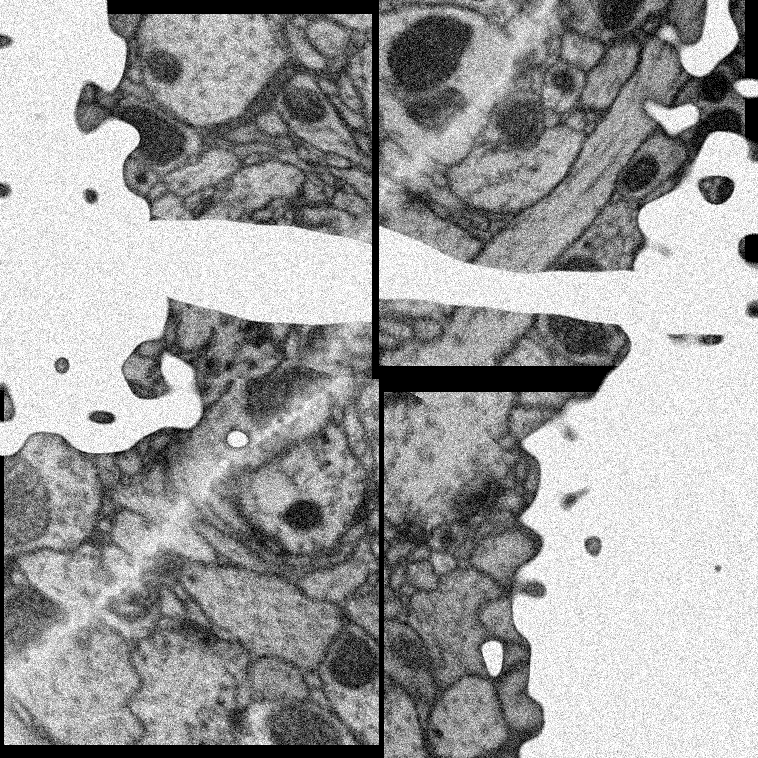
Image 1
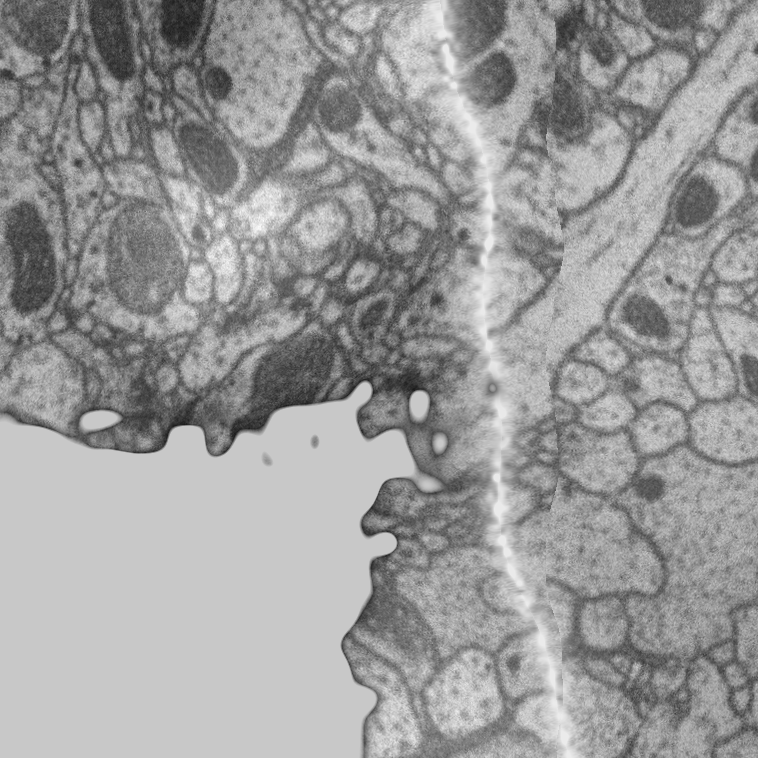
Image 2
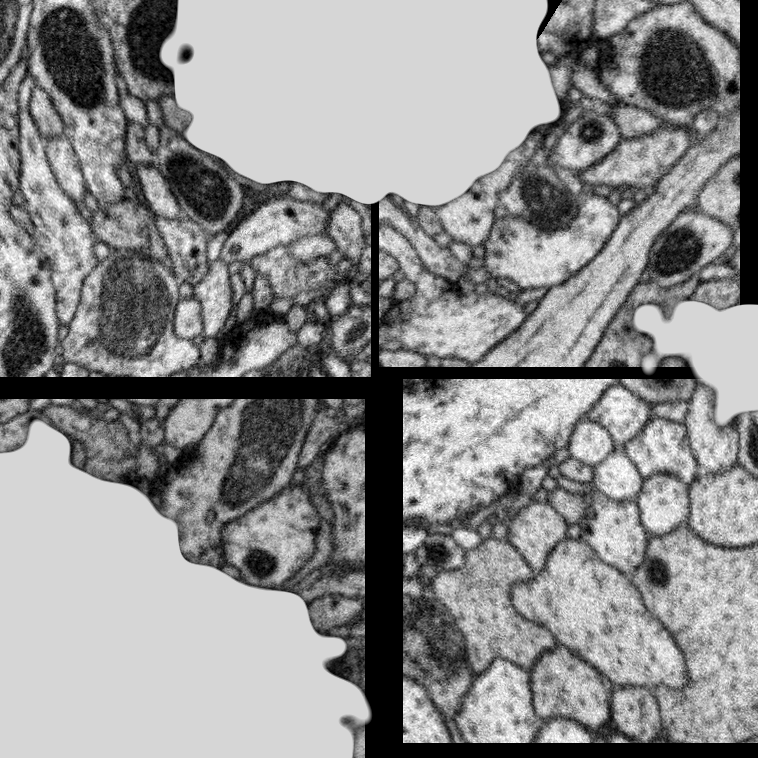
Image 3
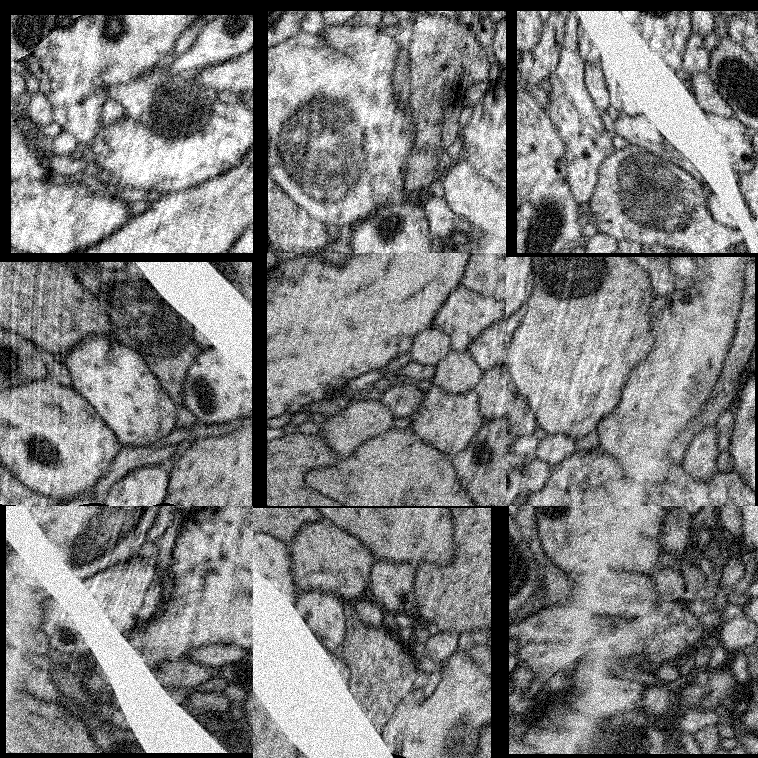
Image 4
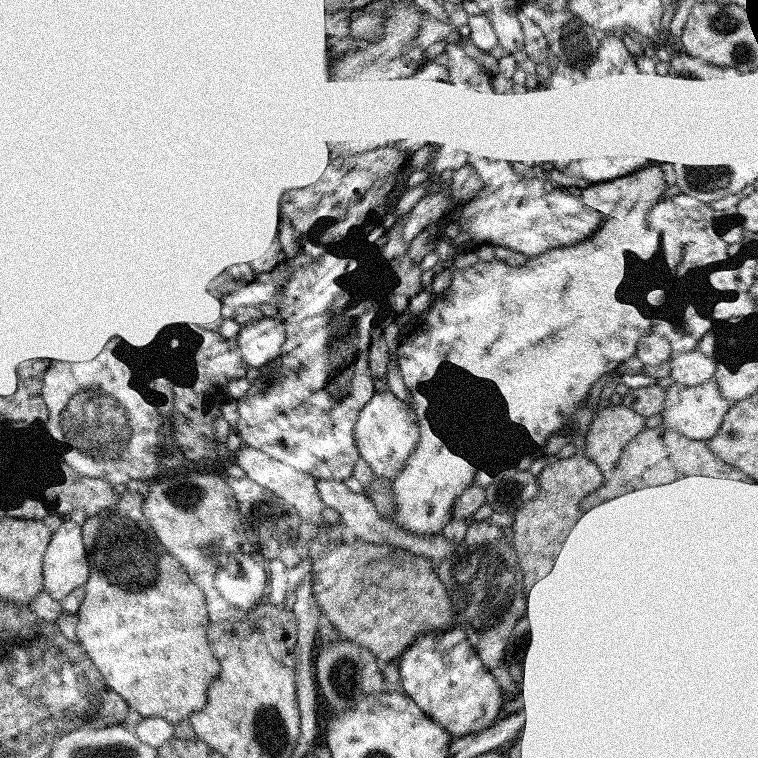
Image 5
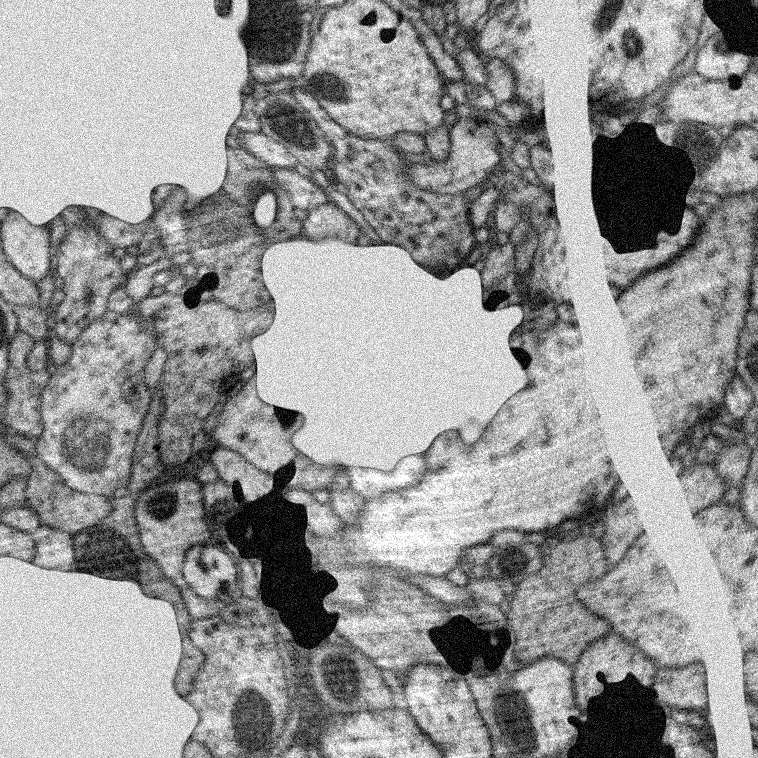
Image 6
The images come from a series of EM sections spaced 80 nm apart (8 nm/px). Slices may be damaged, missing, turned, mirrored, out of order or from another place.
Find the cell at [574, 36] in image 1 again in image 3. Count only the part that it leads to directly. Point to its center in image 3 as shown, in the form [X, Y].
[636, 124]

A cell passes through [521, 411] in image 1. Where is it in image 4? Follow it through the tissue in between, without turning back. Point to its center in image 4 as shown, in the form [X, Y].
[431, 345]

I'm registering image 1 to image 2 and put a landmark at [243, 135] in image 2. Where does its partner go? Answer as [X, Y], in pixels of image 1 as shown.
[200, 113]

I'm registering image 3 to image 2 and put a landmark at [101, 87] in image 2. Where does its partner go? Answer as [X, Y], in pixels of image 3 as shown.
[59, 110]

